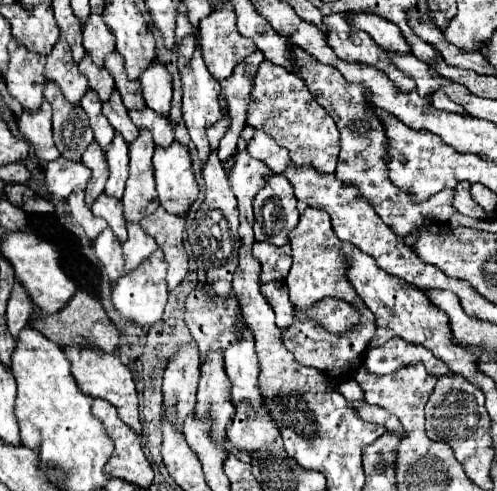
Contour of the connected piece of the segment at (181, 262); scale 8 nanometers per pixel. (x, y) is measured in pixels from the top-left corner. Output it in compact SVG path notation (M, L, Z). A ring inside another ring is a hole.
M158 208L140 222L144 232L150 234L158 242L158 248L164 252L164 262L168 264L168 290L174 290L188 274L188 256L182 246L184 220L184 216L174 216L168 214L164 208Z

